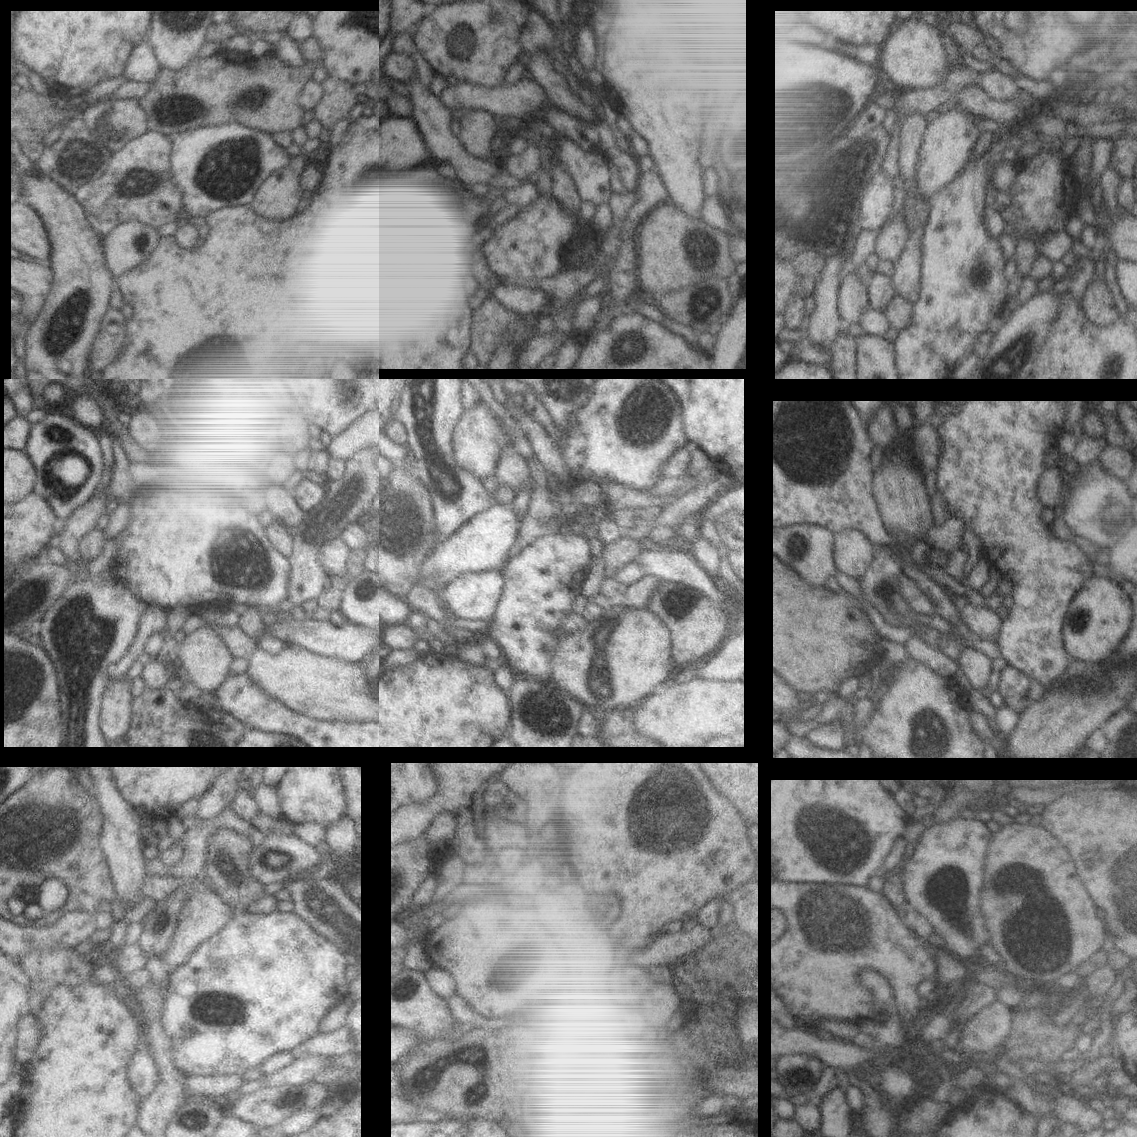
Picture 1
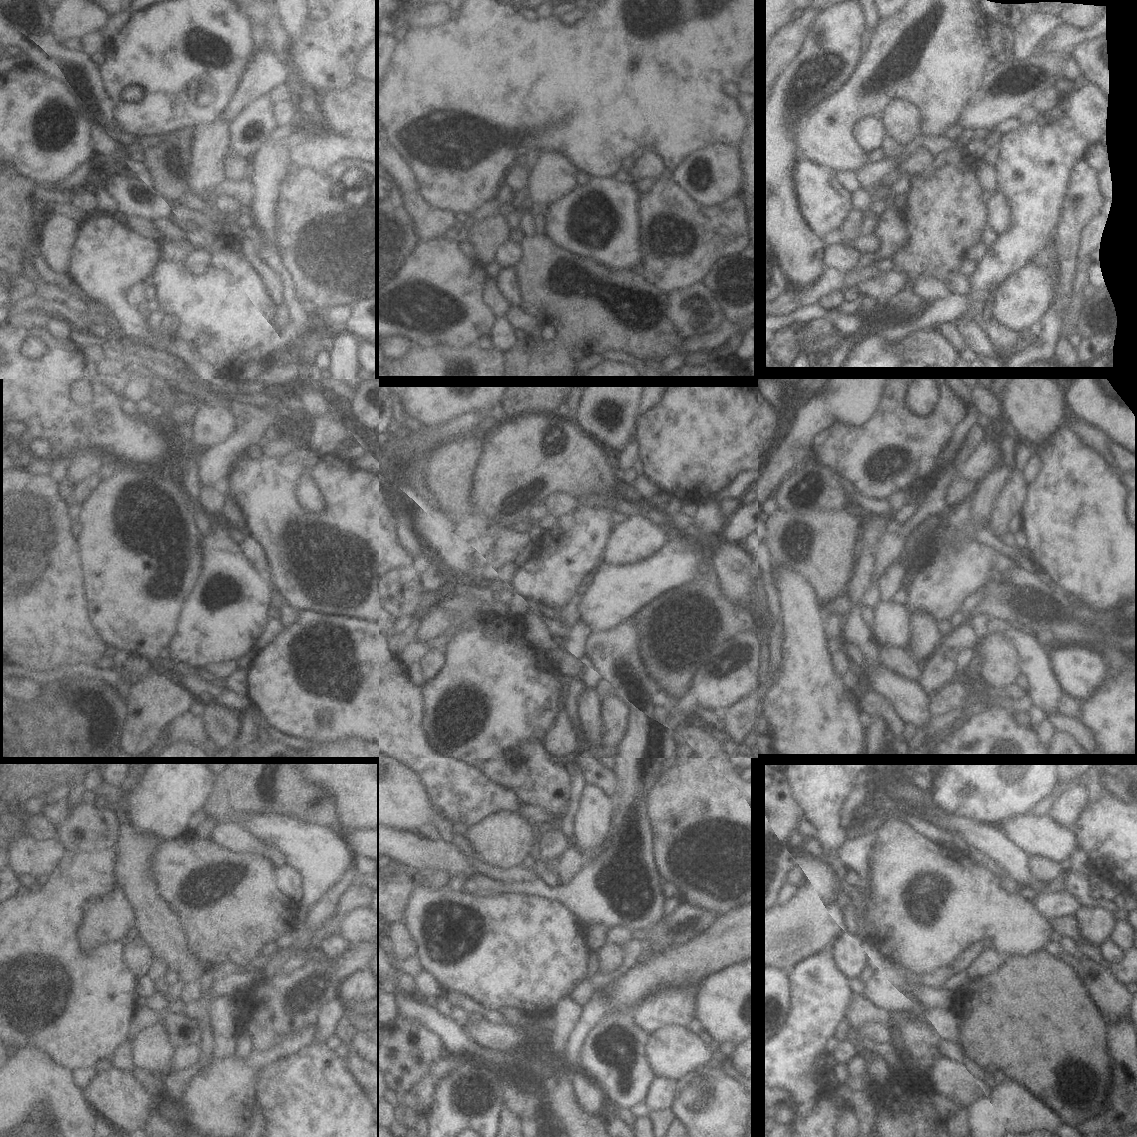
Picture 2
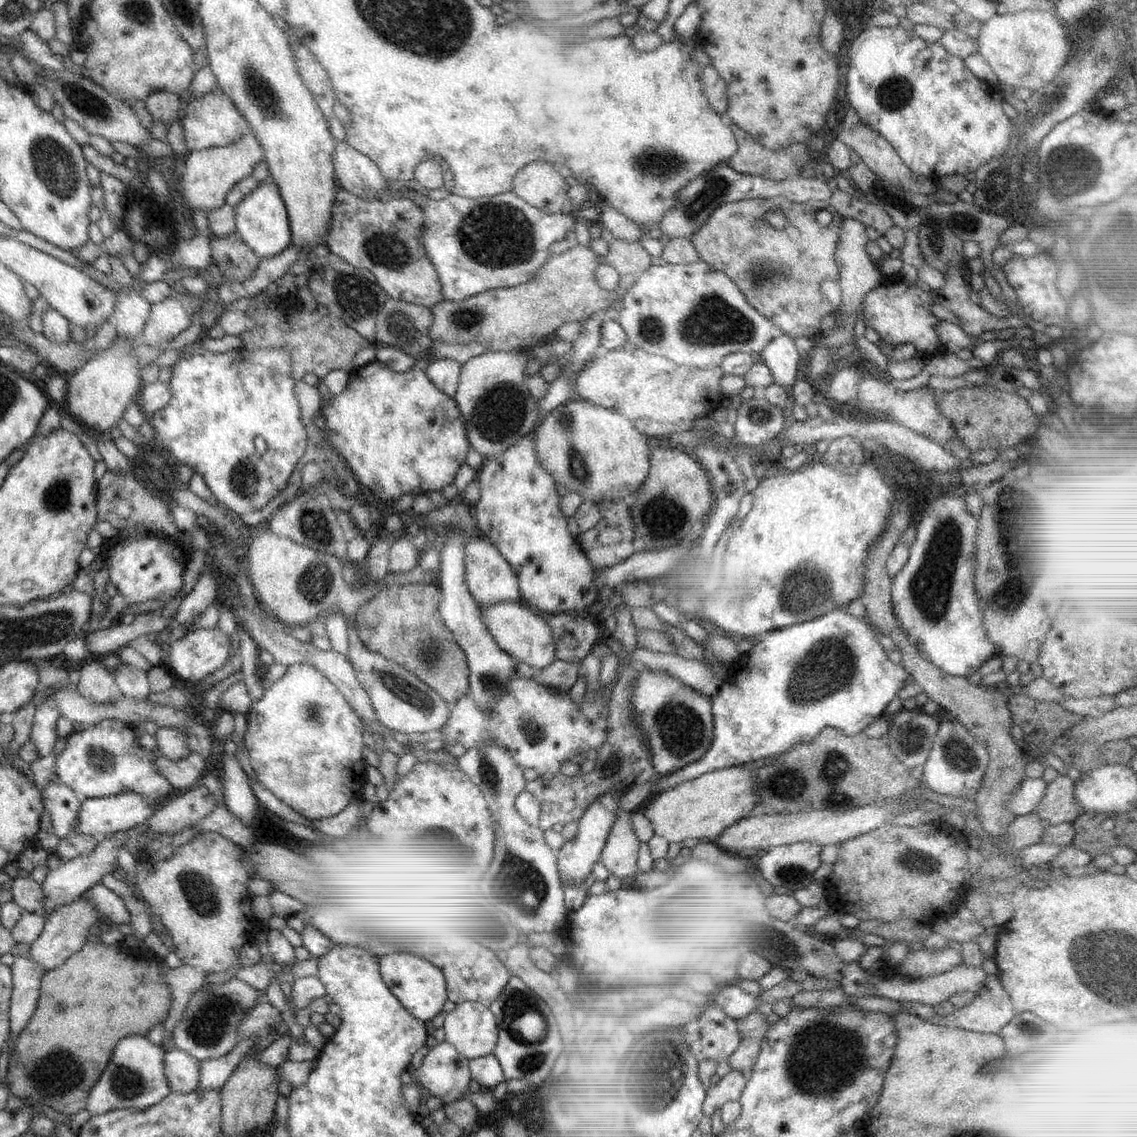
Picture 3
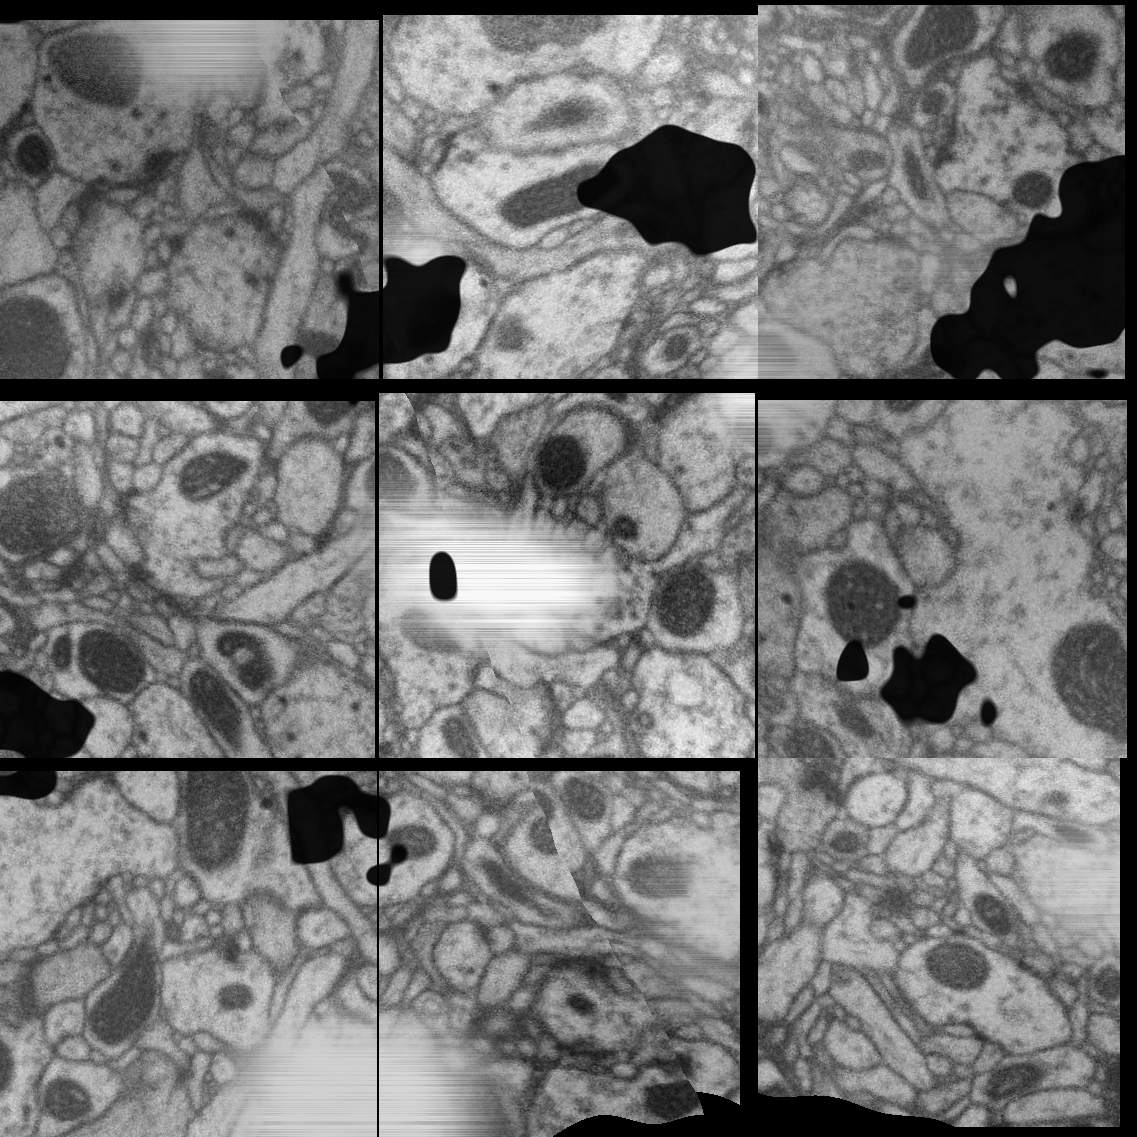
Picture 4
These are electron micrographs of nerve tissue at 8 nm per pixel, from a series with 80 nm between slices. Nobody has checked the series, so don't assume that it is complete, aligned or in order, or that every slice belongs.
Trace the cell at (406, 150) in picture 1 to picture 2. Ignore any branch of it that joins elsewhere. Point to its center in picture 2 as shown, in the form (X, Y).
(1078, 669)

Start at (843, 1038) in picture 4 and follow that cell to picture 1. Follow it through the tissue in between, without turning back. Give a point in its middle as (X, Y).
(877, 205)

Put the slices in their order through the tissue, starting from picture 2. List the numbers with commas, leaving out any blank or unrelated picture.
2, 1, 3, 4

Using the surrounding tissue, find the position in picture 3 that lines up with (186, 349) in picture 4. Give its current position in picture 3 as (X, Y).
(820, 907)

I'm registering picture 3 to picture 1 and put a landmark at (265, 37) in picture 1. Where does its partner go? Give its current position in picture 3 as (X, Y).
(577, 346)

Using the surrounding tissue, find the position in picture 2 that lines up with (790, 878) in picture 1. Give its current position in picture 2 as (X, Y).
(372, 626)

